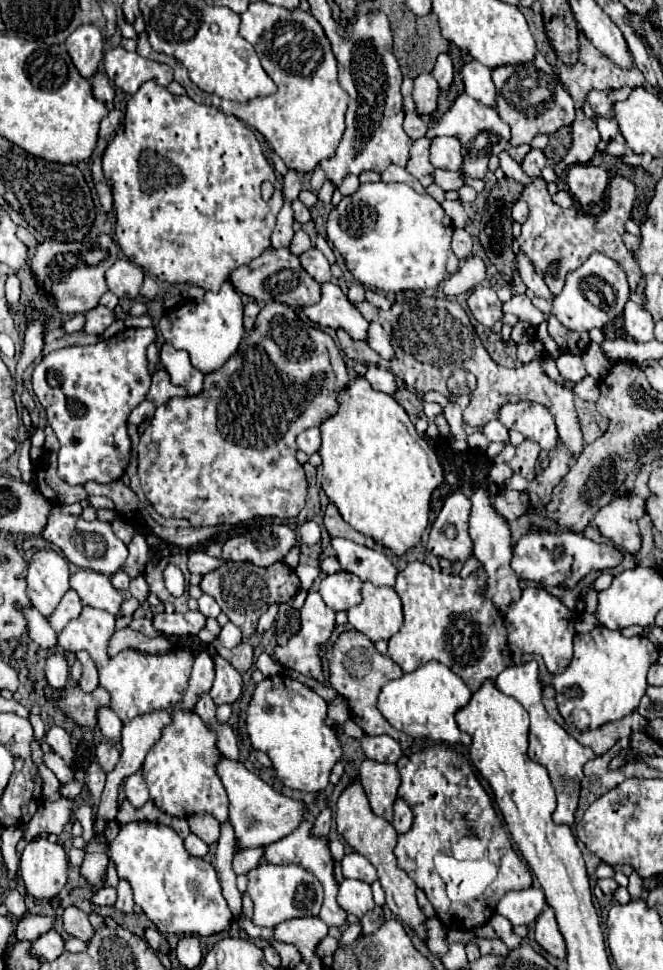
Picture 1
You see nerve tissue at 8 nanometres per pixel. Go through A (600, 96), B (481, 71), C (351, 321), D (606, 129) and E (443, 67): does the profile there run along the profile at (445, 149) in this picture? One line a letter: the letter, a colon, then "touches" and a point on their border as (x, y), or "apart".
A: apart
B: apart
C: apart
D: apart
E: apart

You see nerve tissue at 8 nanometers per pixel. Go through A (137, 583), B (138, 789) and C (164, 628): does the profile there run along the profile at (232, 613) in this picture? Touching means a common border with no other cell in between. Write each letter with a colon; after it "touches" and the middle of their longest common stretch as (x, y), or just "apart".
A: apart
B: apart
C: apart

